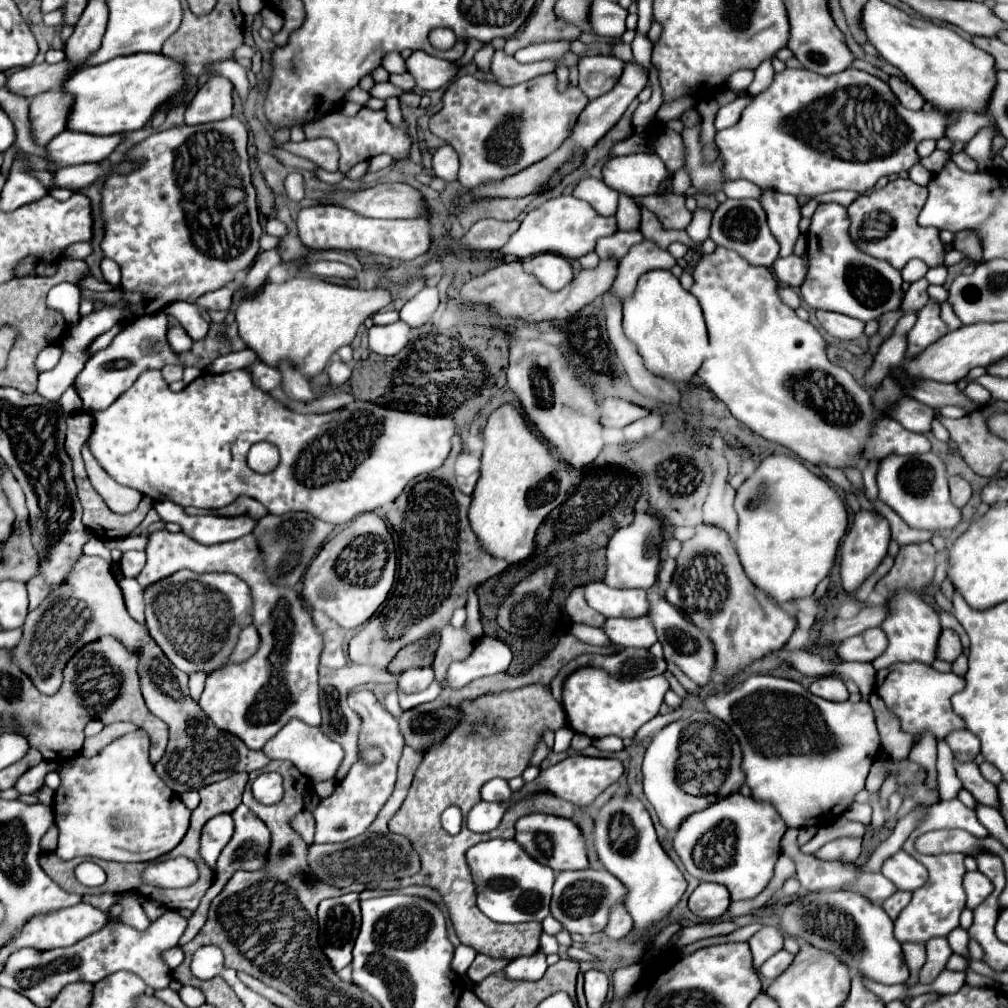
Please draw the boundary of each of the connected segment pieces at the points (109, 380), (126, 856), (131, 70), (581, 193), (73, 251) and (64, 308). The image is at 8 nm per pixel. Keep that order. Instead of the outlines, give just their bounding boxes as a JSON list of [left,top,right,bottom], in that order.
[[74,312,180,412],[54,732,190,862],[62,52,184,136],[572,178,618,216],[64,242,93,260],[46,284,80,326]]

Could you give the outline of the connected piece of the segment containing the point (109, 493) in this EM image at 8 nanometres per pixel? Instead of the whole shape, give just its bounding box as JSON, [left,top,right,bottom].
[82,444,142,514]

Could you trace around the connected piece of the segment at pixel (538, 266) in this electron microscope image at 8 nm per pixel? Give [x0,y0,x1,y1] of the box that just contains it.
[530,252,572,292]

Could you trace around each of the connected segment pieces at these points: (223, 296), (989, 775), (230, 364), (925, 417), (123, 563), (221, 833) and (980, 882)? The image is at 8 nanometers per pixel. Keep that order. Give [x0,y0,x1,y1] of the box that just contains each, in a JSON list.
[[194,286,234,310],[980,762,1002,784],[208,348,258,374],[888,396,936,434],[120,550,146,576],[200,814,234,868],[964,870,992,910]]

